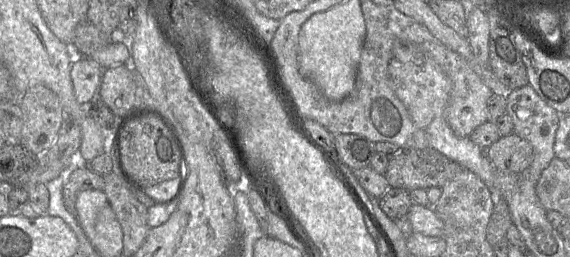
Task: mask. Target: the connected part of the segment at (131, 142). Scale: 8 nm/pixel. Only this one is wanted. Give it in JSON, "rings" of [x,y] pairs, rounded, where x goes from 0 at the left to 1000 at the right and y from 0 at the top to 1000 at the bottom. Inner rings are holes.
{"rings":[[[249,436],[225,467],[211,533],[211,595],[216,658],[223,681],[272,786],[302,767],[316,724],[312,689],[319,634],[319,599],[312,549],[298,490],[277,447]]]}

